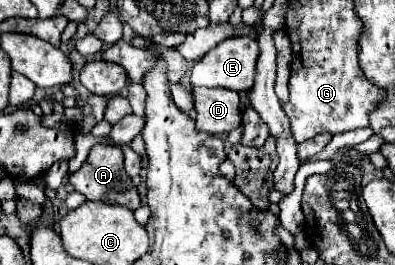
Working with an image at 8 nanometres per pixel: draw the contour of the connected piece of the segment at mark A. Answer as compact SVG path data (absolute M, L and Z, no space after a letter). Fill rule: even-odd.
M96 144L90 150L82 168L68 176L68 184L72 184L76 192L86 196L86 200L100 200L106 204L118 204L118 206L126 206L130 210L136 210L140 206L140 194L138 194L136 186L132 184L130 176L124 172L124 154L116 146Z

